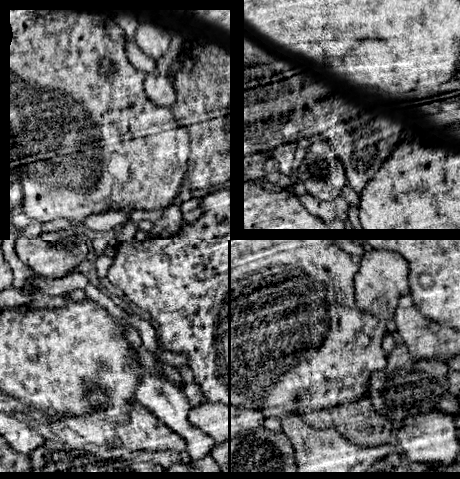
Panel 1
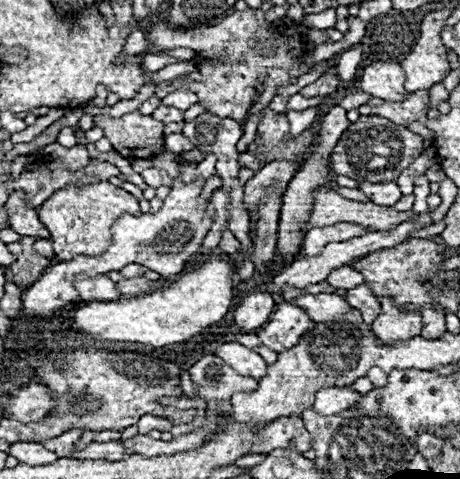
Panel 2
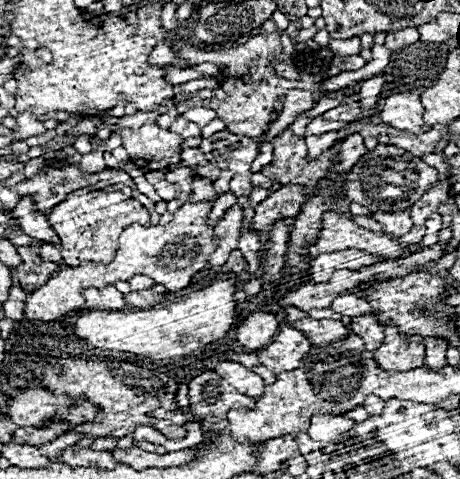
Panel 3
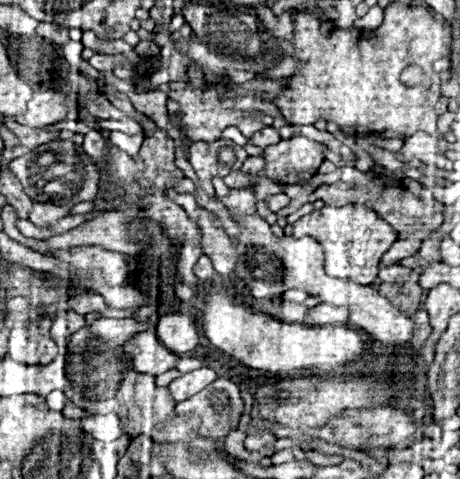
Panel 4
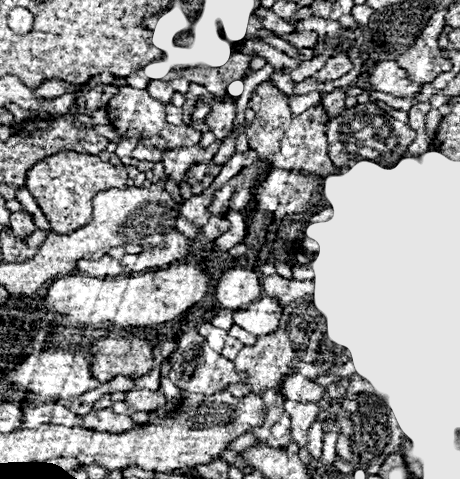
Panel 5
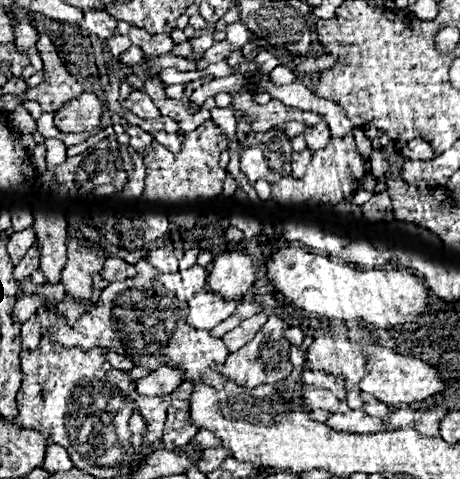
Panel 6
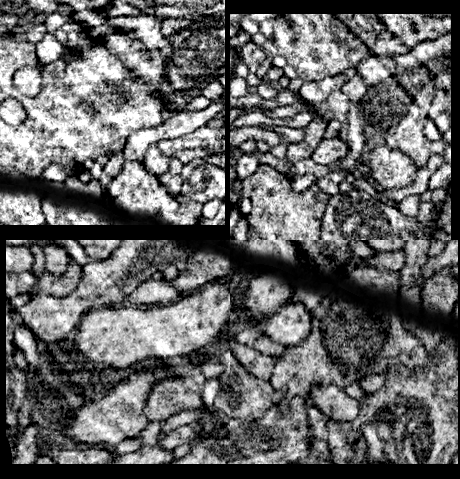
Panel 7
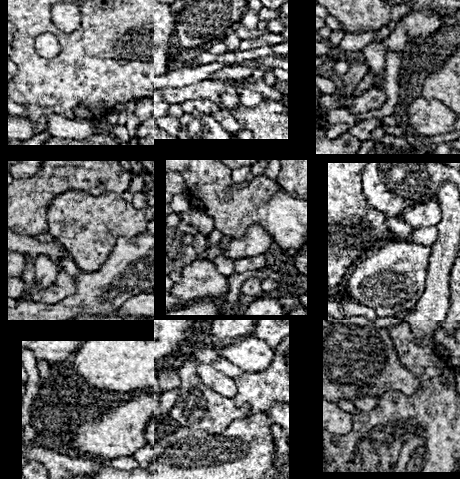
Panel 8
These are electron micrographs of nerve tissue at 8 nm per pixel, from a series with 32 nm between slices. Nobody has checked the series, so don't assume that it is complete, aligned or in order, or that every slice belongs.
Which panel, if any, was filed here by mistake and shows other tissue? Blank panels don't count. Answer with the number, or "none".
1

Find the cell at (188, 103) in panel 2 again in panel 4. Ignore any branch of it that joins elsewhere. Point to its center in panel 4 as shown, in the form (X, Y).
(246, 127)

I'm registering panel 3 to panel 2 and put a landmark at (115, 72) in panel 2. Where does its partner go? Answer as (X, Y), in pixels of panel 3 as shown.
(137, 82)

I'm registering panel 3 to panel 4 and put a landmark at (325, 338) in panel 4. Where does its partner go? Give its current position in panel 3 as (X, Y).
(109, 323)

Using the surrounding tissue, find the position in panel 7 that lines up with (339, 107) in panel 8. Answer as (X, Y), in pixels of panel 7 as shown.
(305, 158)

